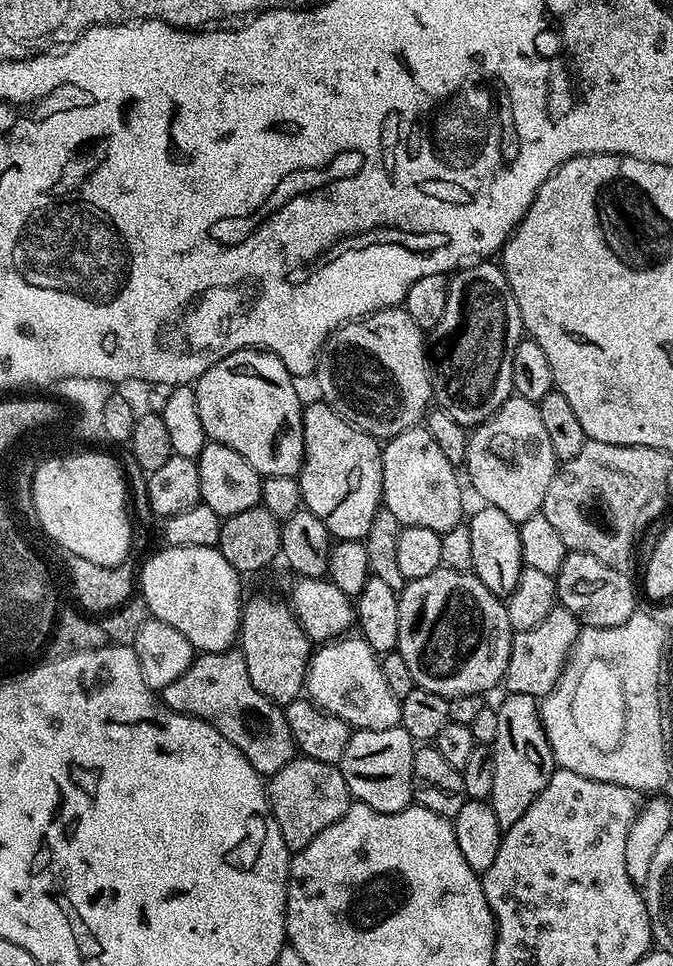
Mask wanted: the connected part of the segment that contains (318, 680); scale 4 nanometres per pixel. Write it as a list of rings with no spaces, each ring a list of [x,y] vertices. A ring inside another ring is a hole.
[[[344,636],[327,641],[317,647],[309,657],[308,672],[305,676],[305,691],[313,703],[332,716],[340,717],[355,729],[384,730],[399,727],[401,708],[399,697],[394,695],[386,678],[382,675],[379,657],[360,636]]]

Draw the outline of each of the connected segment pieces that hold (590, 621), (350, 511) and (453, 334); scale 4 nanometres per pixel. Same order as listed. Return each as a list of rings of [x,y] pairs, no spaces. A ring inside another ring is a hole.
[[[569,551],[554,577],[559,607],[570,610],[581,625],[590,628],[622,626],[638,611],[636,592],[628,581],[628,575],[627,571],[598,562],[594,554]]]
[[[323,400],[303,405],[304,417],[304,461],[298,473],[300,499],[303,507],[309,508],[326,526],[329,536],[336,540],[363,540],[374,522],[374,514],[384,499],[382,490],[382,444],[369,432],[355,428],[349,420],[344,420]]]
[[[472,262],[467,266],[461,267],[459,270],[451,273],[448,282],[448,297],[446,298],[446,310],[442,313],[442,318],[438,318],[438,326],[430,329],[430,375],[432,377],[432,394],[439,411],[445,412],[450,418],[454,418],[454,422],[465,426],[475,426],[483,424],[485,420],[489,420],[513,395],[512,390],[512,359],[514,358],[514,346],[518,346],[518,342],[522,338],[522,325],[520,322],[520,311],[518,310],[518,302],[514,302],[514,294],[510,290],[510,286],[504,277],[504,270],[496,262]]]

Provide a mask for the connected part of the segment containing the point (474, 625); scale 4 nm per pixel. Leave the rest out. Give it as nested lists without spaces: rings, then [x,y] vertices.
[[[441,566],[434,574],[405,583],[398,595],[398,642],[396,651],[402,654],[417,688],[425,688],[439,696],[462,694],[488,694],[495,684],[499,685],[510,662],[510,646],[513,630],[508,617],[508,605],[495,596],[472,572],[459,572]]]

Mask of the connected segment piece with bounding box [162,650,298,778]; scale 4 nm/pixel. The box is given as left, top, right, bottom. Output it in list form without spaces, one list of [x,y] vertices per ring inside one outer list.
[[[239,650],[200,652],[186,674],[174,678],[170,686],[162,689],[162,699],[170,710],[214,726],[226,742],[242,750],[246,762],[250,762],[261,777],[271,778],[282,766],[297,759],[296,740],[284,717],[283,707],[254,690],[250,670],[246,670],[246,658]]]

